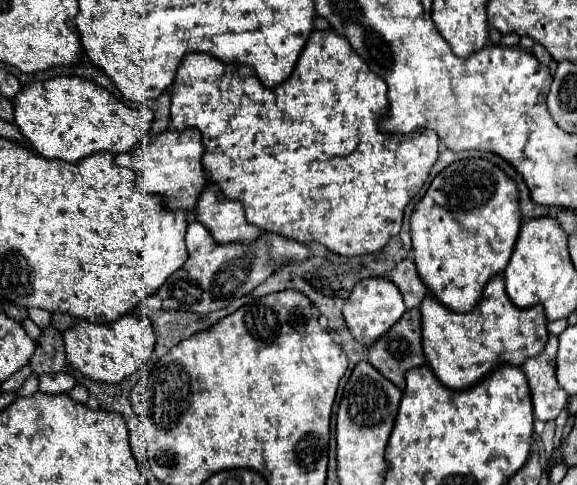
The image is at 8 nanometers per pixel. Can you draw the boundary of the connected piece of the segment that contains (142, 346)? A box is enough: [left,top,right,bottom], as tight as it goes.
[63,315,155,383]

